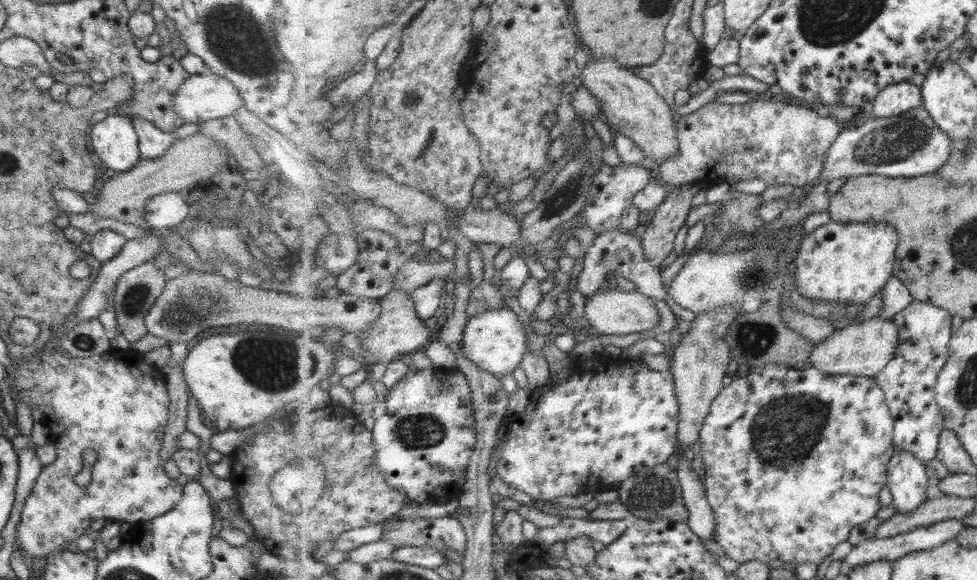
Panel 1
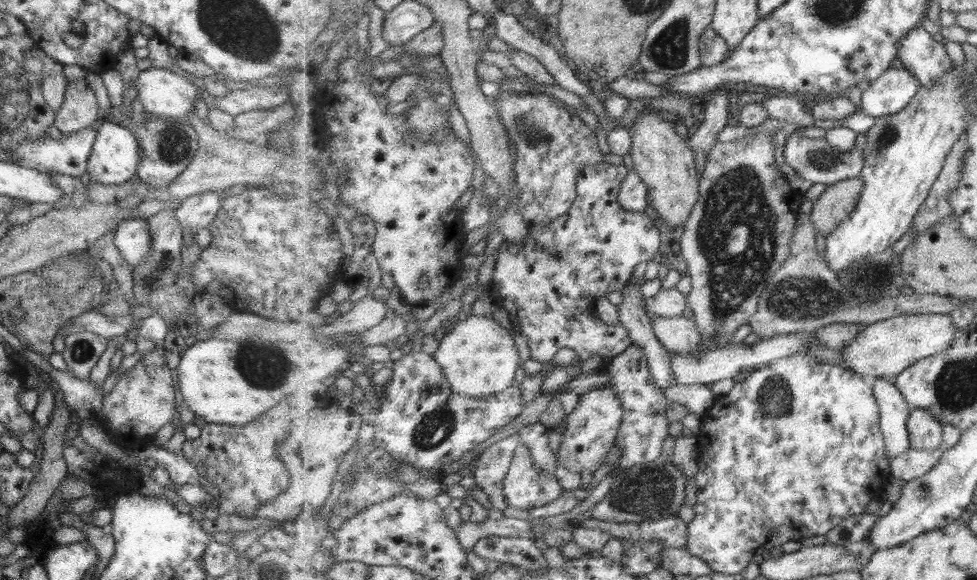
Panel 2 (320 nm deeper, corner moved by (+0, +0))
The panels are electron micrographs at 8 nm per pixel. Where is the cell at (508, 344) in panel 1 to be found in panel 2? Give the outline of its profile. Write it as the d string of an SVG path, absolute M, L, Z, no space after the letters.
M471 315L458 321L453 329L444 335L433 355L442 365L455 393L479 399L504 392L516 384L515 372L521 367L522 361L509 331L510 329L503 328L491 316Z

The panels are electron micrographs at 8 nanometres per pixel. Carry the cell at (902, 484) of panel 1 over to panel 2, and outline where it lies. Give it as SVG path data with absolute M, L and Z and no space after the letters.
M877 378L873 381L873 385L882 416L881 426L887 452L891 459L907 454L912 448L911 433L907 424L909 416L916 408L903 397L894 381Z

